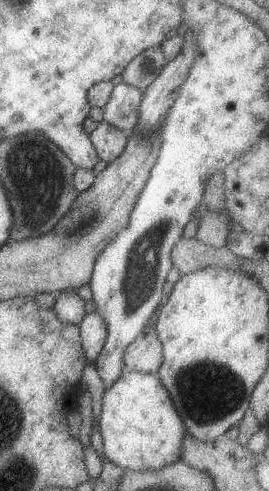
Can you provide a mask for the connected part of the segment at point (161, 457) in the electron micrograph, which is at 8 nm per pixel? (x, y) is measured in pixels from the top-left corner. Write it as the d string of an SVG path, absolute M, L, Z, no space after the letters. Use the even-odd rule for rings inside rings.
M127 371L103 390L99 419L105 459L122 470L150 472L179 460L184 424L156 374Z

